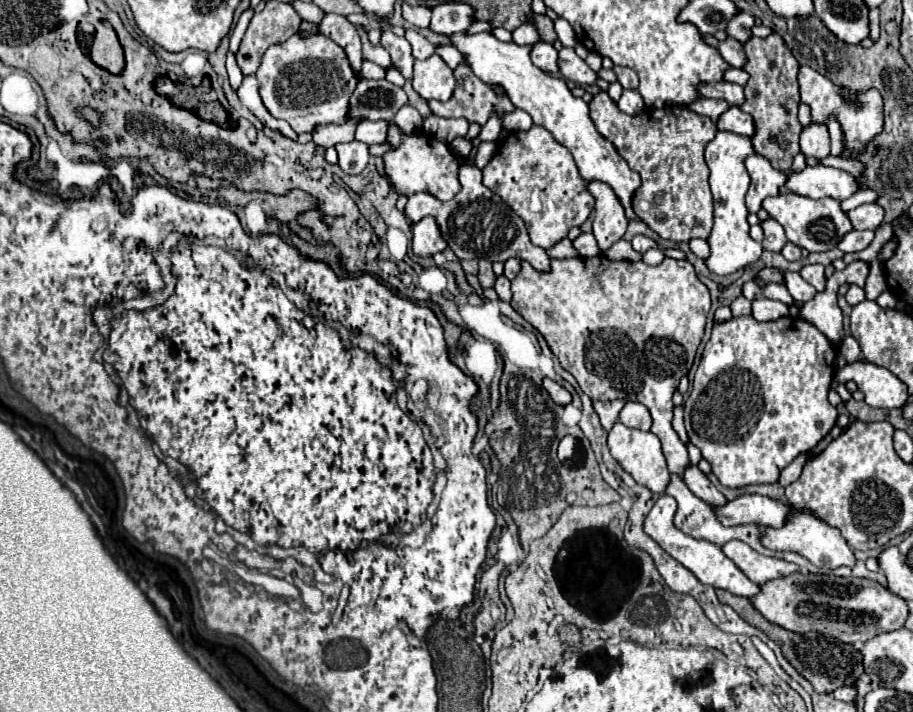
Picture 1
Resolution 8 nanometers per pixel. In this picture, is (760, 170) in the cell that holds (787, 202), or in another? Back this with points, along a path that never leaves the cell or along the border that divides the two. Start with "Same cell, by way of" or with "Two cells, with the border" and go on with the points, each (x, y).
Two cells, with the border (761, 208), (762, 201), (764, 201), (765, 198), (780, 194)

